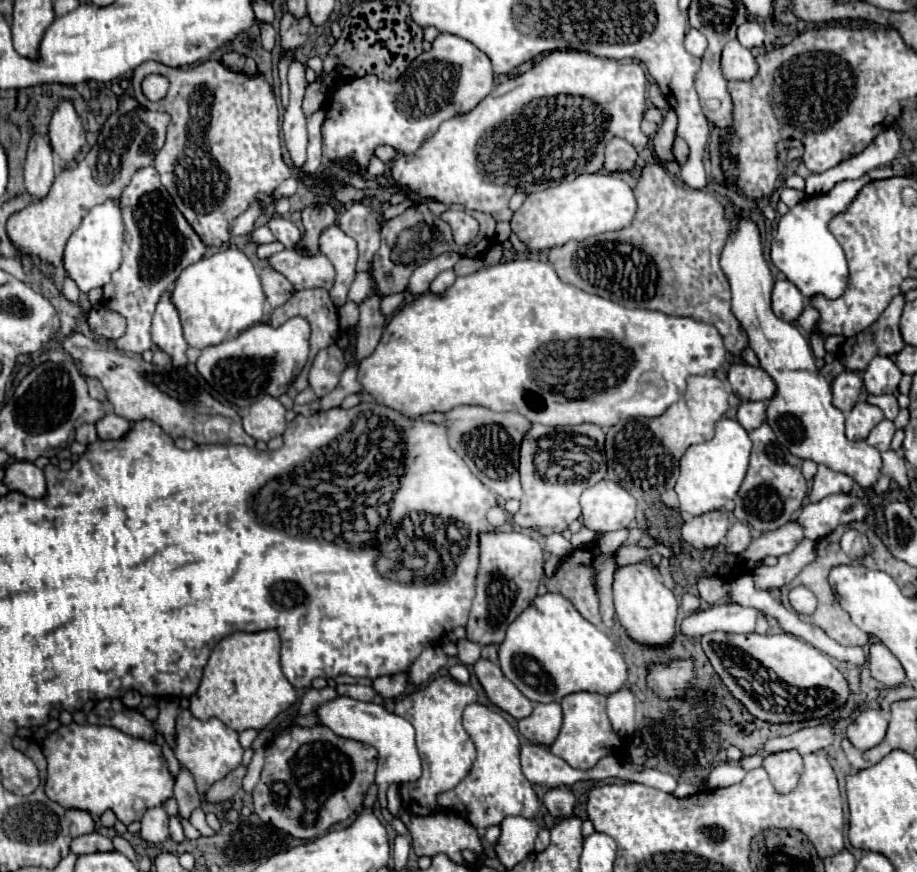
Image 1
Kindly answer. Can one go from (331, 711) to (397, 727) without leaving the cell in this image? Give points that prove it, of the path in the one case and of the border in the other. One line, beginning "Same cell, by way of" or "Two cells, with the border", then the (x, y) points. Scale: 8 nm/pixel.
Same cell, by way of (343, 711), (384, 727)

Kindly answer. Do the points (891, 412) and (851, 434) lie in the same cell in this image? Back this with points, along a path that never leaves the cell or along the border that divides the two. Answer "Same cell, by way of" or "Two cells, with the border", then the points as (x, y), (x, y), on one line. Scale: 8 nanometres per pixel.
Two cells, with the border (865, 399), (870, 404), (878, 406), (878, 408), (882, 410), (885, 419)

